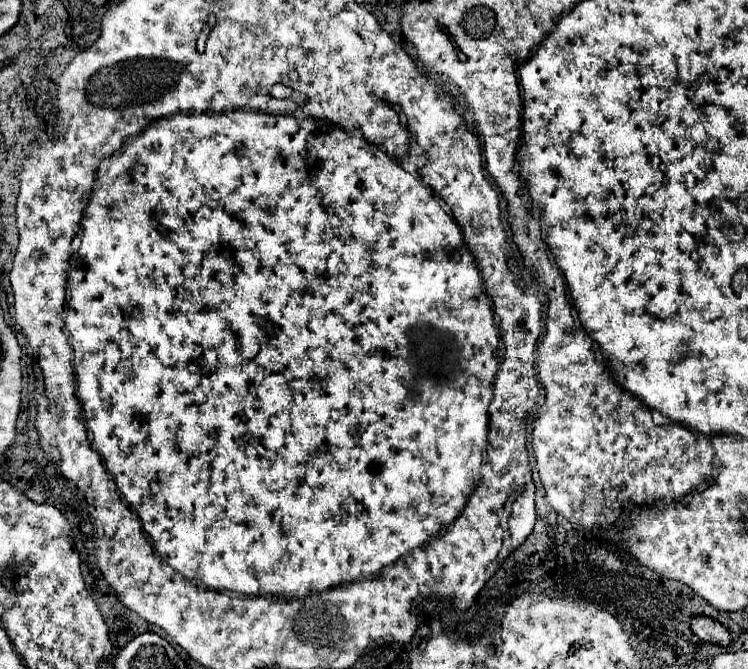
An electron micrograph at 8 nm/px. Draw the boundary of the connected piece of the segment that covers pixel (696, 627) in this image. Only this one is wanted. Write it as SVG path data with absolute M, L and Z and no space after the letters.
M695 616L691 620L691 630L697 638L711 642L711 644L719 644L719 646L729 646L731 644L731 636L727 632L727 628L723 624L719 624L713 618L707 616Z

